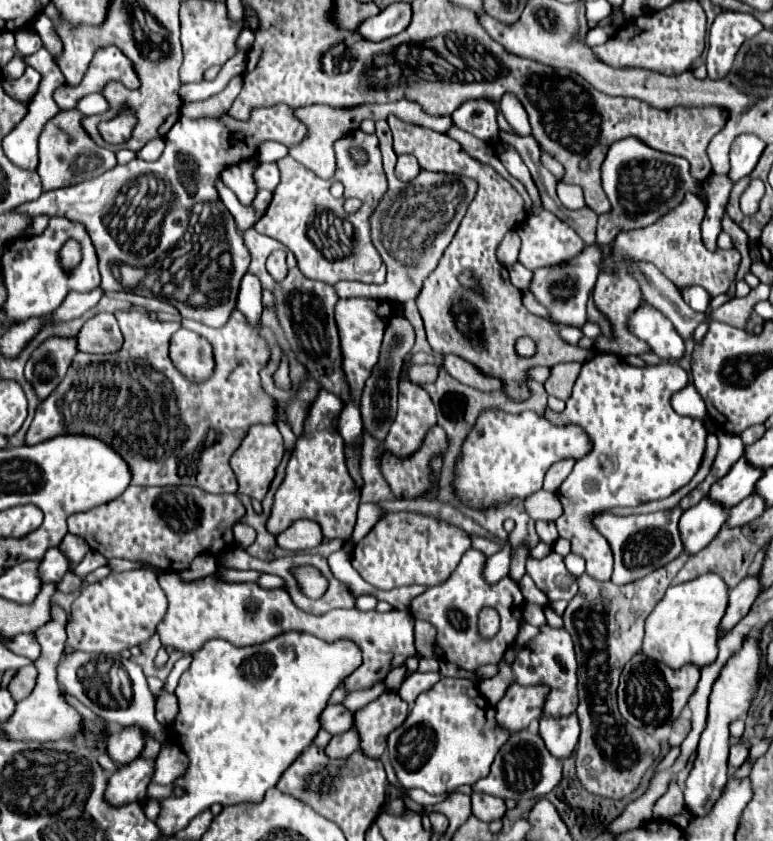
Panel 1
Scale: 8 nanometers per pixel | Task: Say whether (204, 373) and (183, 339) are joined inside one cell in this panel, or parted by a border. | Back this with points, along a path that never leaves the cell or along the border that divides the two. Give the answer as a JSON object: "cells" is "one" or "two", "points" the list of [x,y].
{"cells":"one","points":[[191,356]]}

